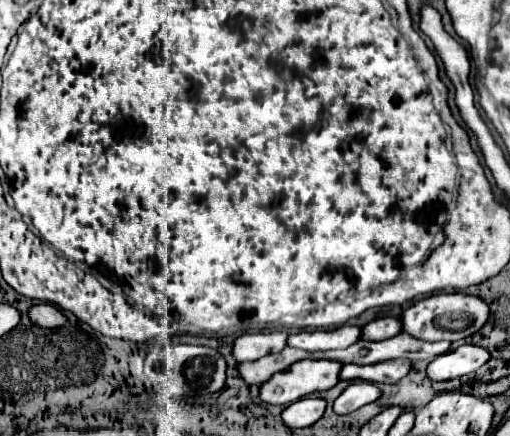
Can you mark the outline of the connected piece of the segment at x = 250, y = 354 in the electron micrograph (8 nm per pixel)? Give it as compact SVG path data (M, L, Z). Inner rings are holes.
M257 333L257 335L241 335L233 341L233 357L237 363L255 361L267 353L279 353L279 349L287 347L287 333Z

